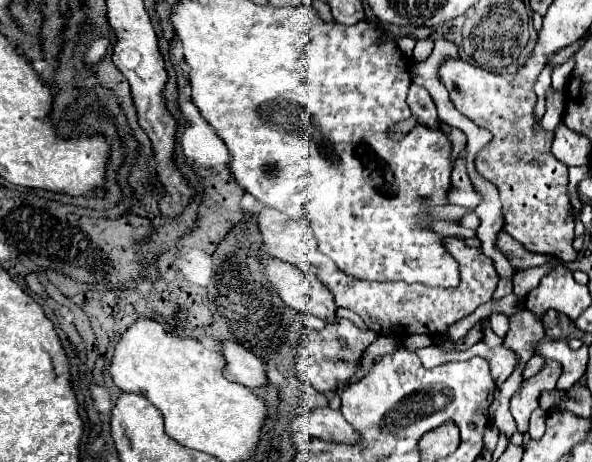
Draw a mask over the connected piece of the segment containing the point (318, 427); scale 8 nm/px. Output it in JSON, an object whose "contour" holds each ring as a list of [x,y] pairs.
{"contour":[[[315,408],[311,414],[307,414],[307,430],[321,438],[321,440],[331,440],[331,442],[345,442],[345,444],[353,444],[359,440],[359,434],[355,432],[355,428],[351,428],[343,414],[337,410],[327,408]]]}

